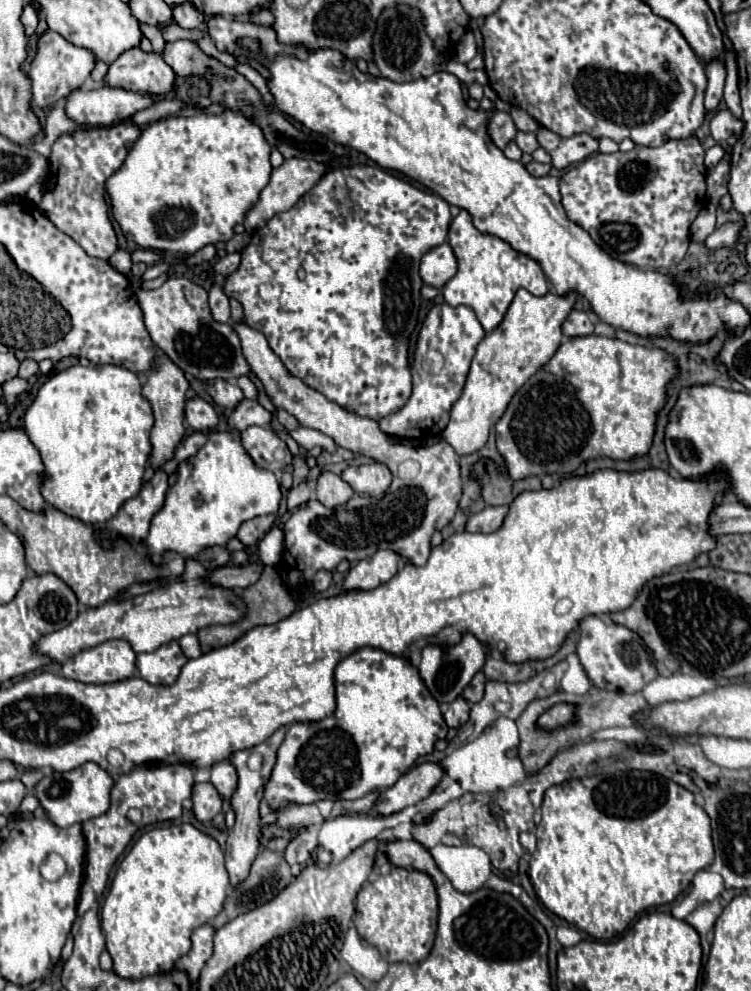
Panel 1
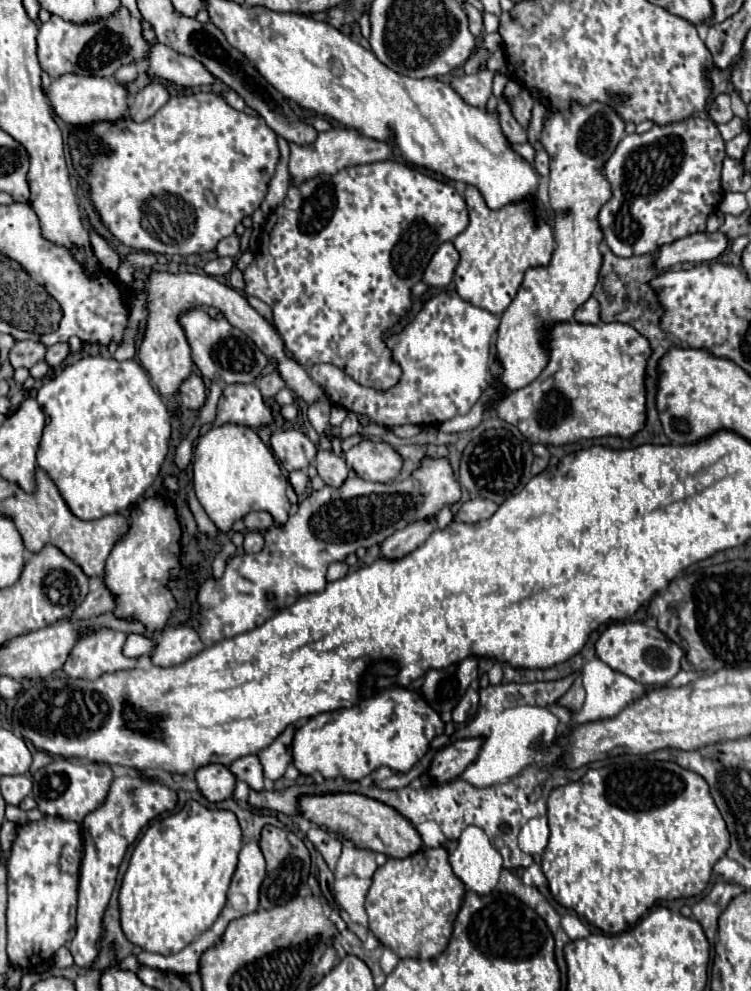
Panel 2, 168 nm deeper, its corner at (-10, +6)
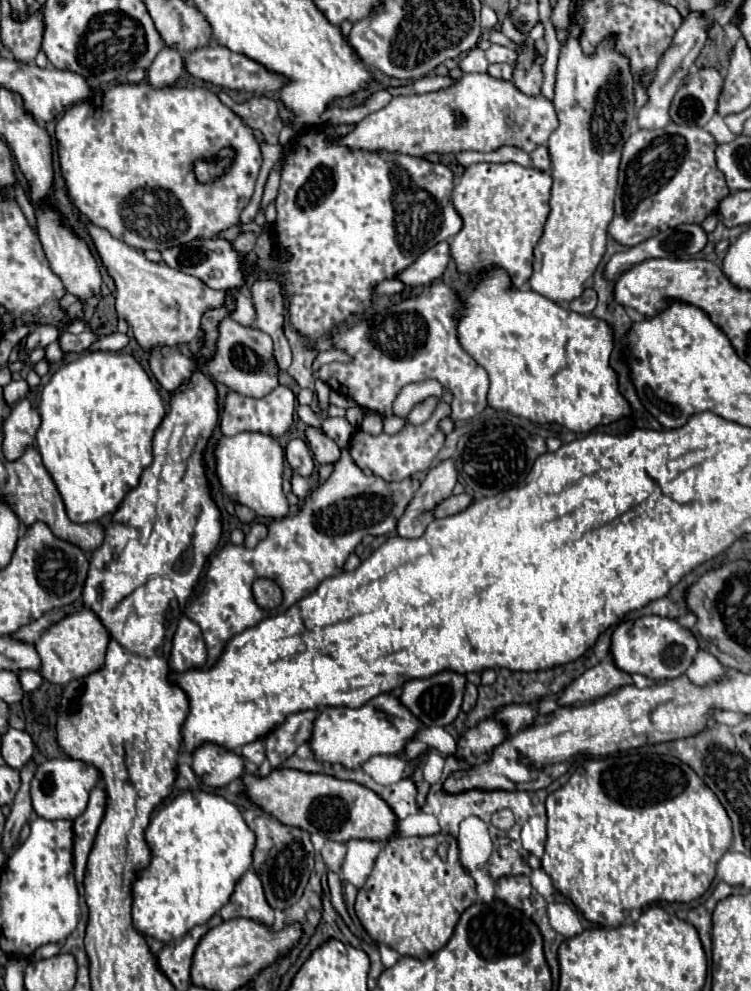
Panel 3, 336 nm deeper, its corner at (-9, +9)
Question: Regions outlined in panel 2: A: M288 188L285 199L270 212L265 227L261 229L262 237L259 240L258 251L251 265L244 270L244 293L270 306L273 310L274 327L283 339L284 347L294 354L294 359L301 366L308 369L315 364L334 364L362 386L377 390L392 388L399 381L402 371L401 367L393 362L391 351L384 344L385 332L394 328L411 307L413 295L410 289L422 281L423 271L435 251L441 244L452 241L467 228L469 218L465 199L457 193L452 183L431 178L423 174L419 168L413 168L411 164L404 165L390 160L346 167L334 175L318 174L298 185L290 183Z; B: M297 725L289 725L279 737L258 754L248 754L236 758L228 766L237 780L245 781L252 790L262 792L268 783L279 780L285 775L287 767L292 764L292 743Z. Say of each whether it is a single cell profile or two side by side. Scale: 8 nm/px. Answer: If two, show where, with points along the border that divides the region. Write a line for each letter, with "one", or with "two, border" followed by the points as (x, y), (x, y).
A: one
B: two, border (258, 754), (257, 757), (262, 766), (263, 777), (268, 782)

